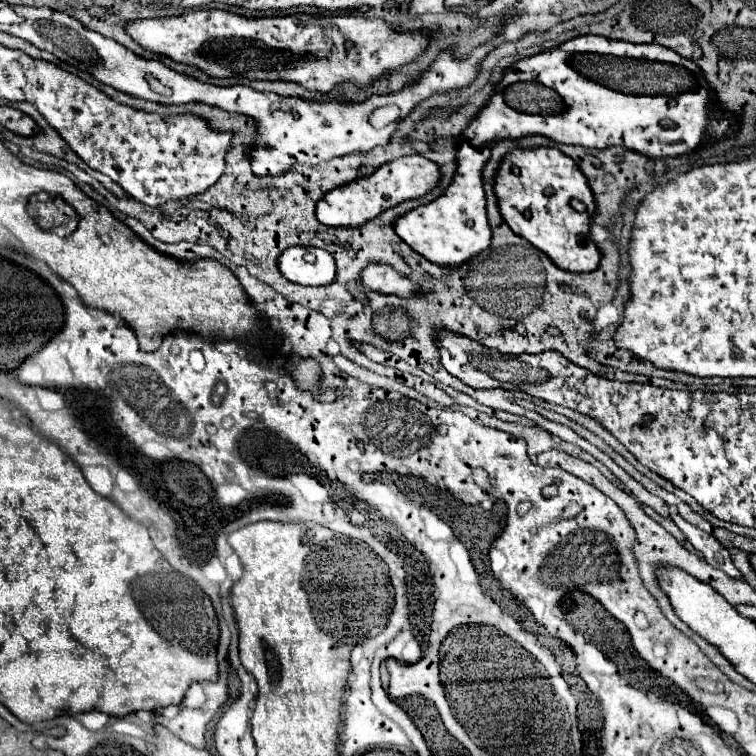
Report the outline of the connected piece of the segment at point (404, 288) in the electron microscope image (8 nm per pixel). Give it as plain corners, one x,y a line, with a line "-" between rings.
369,264
363,274
363,284
371,290
383,292
383,294
397,294
397,296
413,296
417,288
403,276
399,276
391,266
387,264

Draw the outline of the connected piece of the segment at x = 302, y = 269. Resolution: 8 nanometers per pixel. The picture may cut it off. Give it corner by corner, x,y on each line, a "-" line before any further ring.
299,246
287,248
279,256
279,270
287,280
303,286
329,286
337,272
329,252
319,248
303,250

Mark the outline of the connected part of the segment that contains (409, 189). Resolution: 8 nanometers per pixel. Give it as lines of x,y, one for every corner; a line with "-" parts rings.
419,154
399,158
395,162
383,164
379,170
375,170
371,176
355,180
351,184
345,184
341,188
331,190
325,194
317,204
317,220
325,226
335,228
359,228
361,224
377,218
381,212
413,198
421,198
433,188
437,188
441,178
439,164
435,164
429,158
423,158

